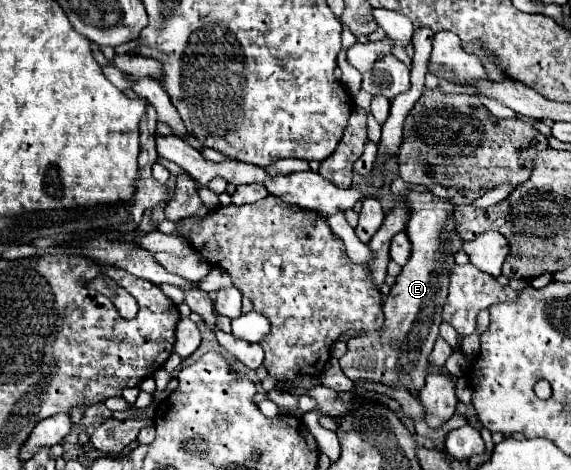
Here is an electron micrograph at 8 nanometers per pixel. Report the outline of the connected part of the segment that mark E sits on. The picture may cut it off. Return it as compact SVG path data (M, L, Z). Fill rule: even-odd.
M406 191L402 197L408 205L410 219L406 223L406 235L412 243L412 253L402 273L396 277L396 285L384 301L384 327L372 333L358 332L348 341L348 353L340 359L340 367L346 377L376 381L384 385L402 385L408 391L420 391L424 387L428 353L438 337L438 325L442 323L442 305L448 295L448 279L454 267L454 255L462 249L454 223L454 207L432 193Z

